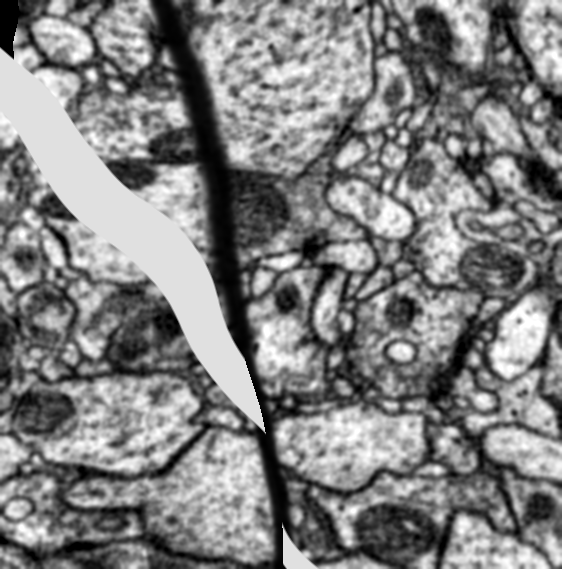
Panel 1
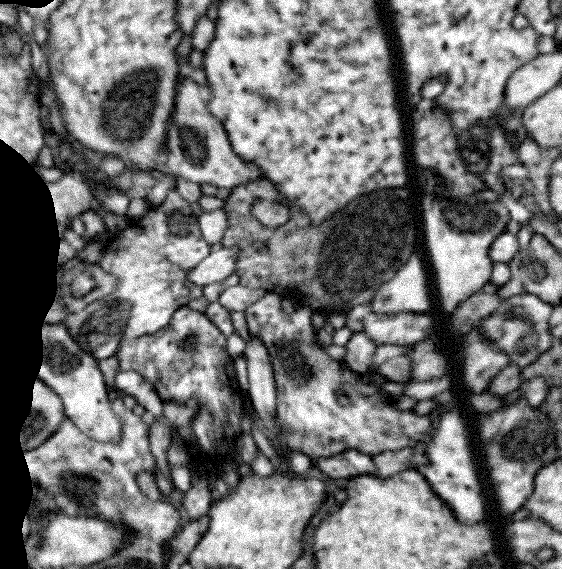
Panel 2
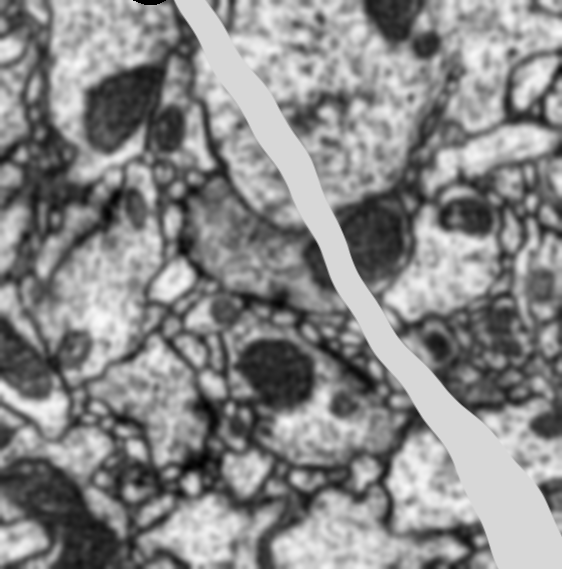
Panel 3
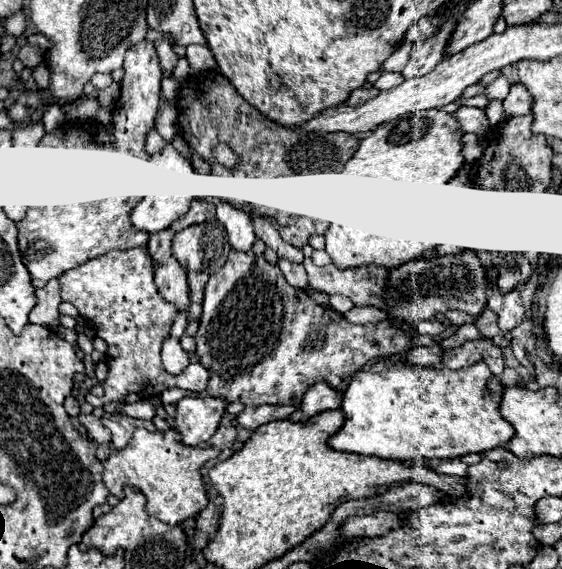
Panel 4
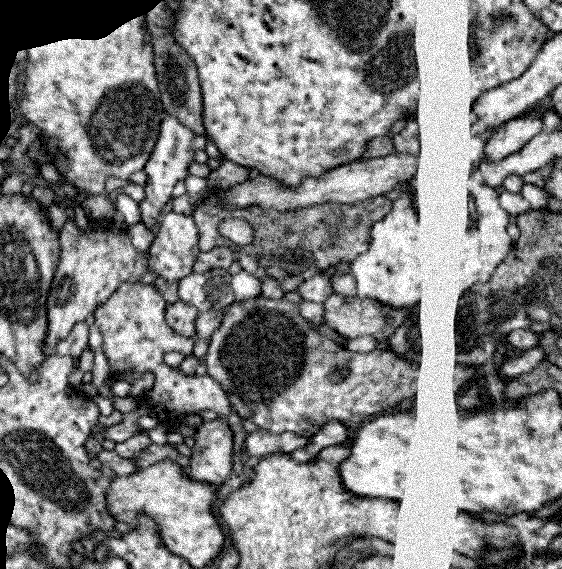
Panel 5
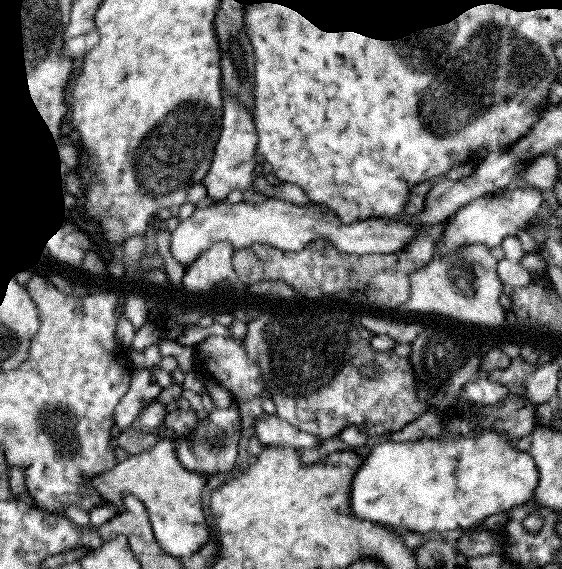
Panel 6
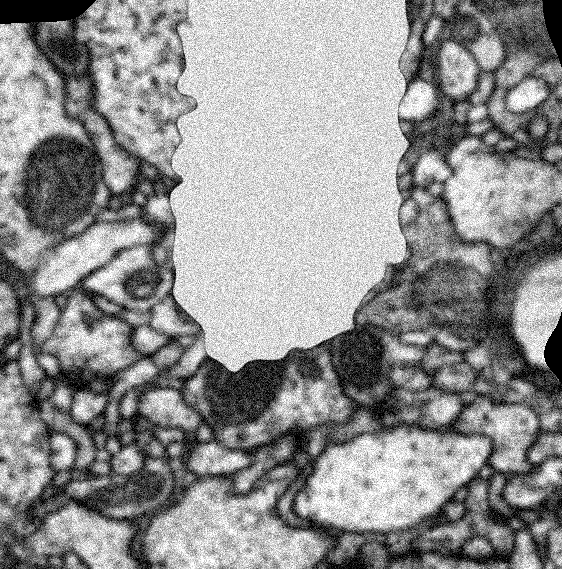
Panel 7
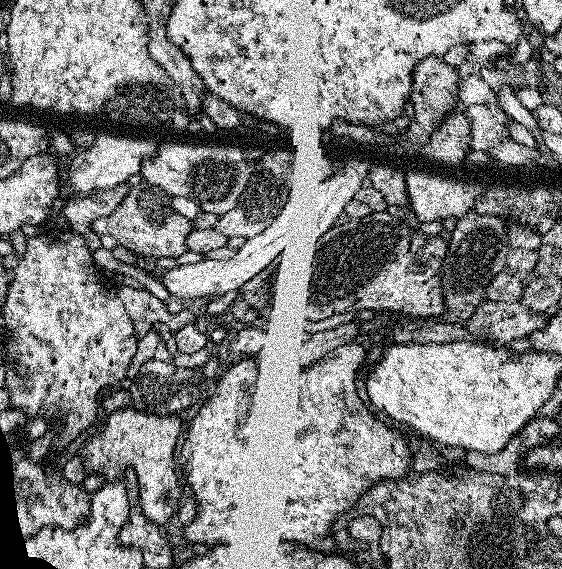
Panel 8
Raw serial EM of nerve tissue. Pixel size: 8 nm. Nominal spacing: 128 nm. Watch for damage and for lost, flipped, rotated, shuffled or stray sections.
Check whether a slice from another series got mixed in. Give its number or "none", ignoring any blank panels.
none

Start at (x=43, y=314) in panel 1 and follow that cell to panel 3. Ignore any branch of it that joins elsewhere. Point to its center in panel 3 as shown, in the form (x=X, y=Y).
(x=502, y=330)

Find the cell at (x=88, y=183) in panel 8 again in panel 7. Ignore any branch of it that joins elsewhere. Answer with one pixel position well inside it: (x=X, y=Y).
(x=65, y=264)

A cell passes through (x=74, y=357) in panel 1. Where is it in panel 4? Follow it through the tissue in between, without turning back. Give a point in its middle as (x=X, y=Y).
(x=468, y=332)

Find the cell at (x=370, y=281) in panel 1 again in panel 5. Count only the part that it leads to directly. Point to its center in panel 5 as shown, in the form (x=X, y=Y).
(x=180, y=316)

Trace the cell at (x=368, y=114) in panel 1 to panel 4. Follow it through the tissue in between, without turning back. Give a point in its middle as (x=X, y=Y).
(x=171, y=8)

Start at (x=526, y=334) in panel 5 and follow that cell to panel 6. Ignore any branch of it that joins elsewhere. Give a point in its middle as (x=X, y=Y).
(x=492, y=359)

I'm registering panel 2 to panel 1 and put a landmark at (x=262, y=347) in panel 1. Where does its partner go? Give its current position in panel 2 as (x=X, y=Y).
(x=322, y=403)

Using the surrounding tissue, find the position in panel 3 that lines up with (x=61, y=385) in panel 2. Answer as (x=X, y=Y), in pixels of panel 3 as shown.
(x=31, y=404)

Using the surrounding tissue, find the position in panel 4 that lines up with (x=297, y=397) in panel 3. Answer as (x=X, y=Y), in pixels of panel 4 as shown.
(x=267, y=346)

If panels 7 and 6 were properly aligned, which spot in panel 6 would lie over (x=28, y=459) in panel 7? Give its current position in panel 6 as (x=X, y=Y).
(x=106, y=392)

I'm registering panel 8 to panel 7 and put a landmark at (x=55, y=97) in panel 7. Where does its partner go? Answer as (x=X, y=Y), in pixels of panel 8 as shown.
(x=150, y=20)

